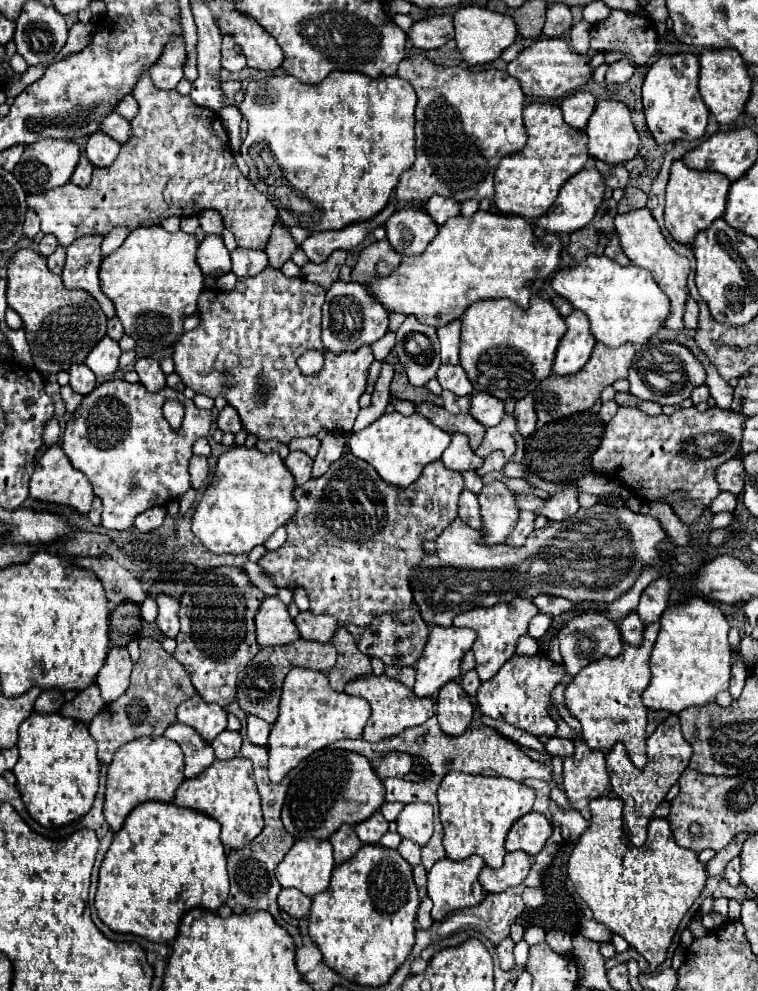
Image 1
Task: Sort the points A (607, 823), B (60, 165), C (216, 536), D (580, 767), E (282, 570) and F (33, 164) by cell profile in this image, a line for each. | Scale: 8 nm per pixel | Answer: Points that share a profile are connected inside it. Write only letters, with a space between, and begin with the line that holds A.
A
B F
C
D
E

